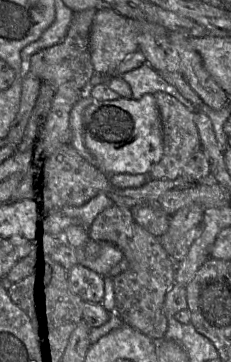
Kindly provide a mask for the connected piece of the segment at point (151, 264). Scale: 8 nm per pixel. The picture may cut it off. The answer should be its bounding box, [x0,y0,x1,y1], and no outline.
[88,203,176,340]

